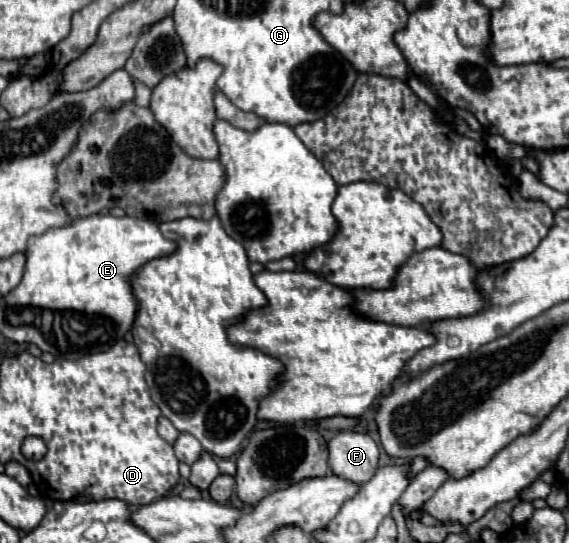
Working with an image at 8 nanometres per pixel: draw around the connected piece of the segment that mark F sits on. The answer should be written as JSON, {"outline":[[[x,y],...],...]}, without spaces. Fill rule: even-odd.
{"outline":[[[338,432],[328,442],[330,470],[352,482],[368,482],[378,468],[378,446],[368,434]]]}

